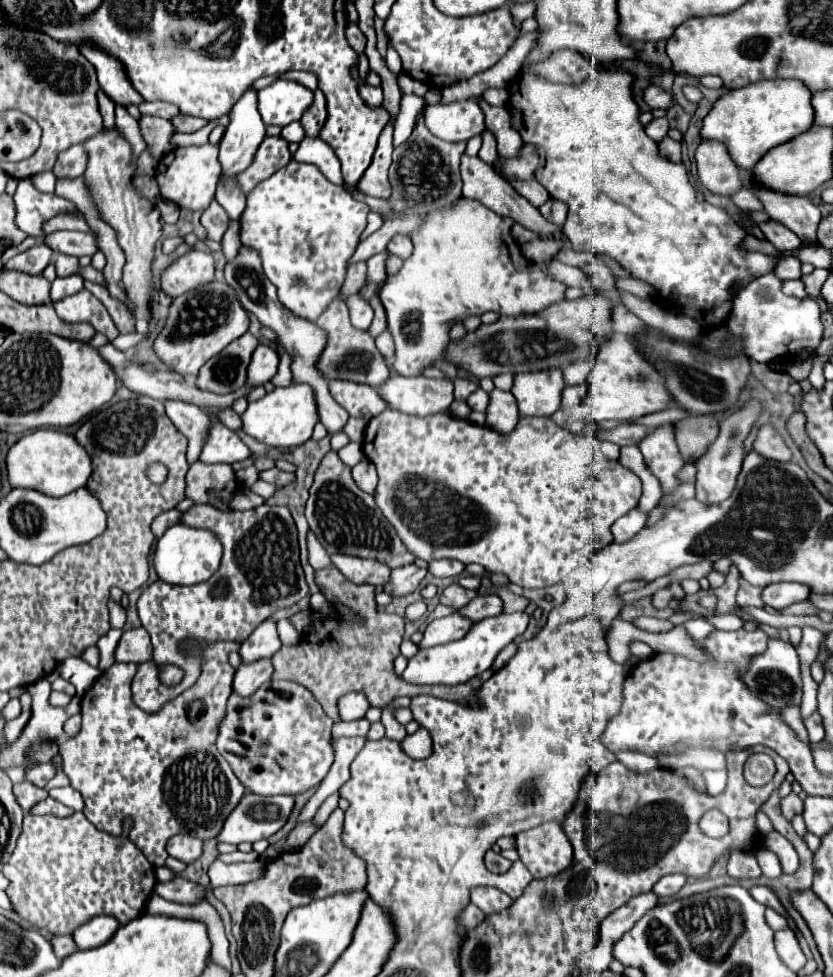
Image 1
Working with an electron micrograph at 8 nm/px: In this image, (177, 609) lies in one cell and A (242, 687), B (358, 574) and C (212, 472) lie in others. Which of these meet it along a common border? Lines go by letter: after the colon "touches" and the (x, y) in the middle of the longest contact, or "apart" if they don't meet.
A: apart
B: apart
C: touches (212, 505)

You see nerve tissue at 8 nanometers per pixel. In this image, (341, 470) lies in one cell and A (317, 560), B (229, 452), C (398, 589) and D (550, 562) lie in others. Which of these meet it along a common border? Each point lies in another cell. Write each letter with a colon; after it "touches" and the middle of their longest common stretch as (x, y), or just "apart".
A: touches (319, 541)
B: apart
C: touches (402, 566)
D: touches (394, 528)

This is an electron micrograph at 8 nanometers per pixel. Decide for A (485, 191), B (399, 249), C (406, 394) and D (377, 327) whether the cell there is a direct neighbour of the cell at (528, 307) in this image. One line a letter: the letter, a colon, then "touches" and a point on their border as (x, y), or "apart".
A: touches (489, 208)
B: touches (412, 247)
C: touches (409, 376)
D: touches (383, 306)

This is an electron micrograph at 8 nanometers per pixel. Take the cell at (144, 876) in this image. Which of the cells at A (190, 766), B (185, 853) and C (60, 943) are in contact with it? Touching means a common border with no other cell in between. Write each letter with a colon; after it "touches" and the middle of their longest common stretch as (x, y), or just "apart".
A: touches (98, 828)
B: apart
C: touches (63, 934)

